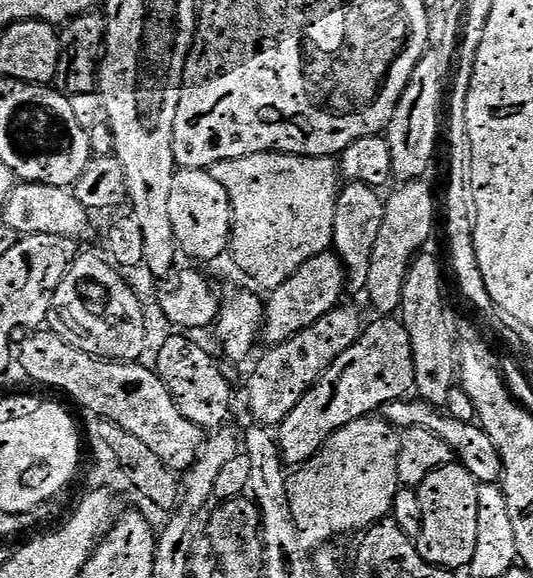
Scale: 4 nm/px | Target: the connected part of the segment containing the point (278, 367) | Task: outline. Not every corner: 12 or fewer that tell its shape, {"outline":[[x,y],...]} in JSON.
{"outline":[[332,310],[273,345],[248,378],[248,406],[279,427],[359,338]]}

